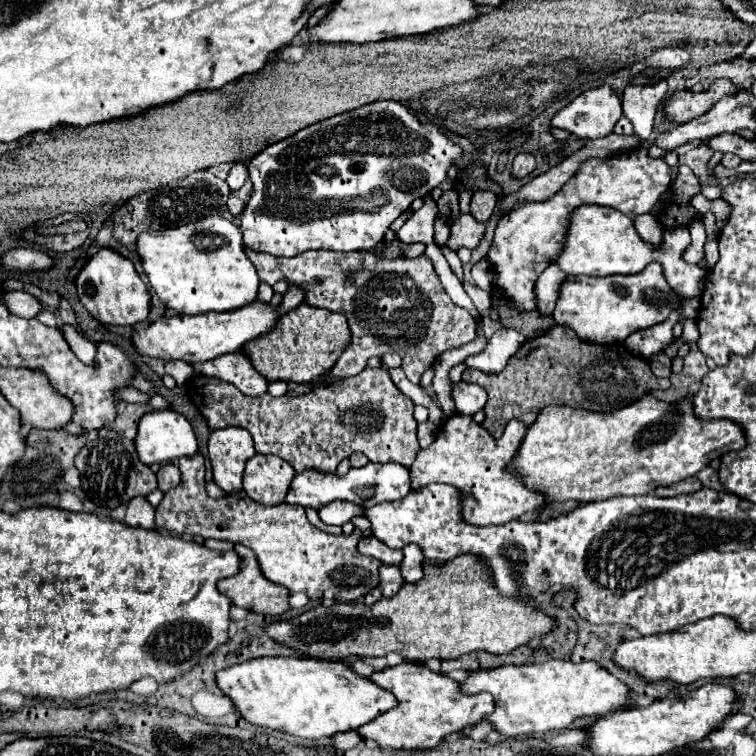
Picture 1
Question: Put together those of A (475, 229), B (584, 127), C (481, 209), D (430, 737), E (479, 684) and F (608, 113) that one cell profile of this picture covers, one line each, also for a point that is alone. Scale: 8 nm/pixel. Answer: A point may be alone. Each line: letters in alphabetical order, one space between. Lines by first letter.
A
B F
C
D
E

